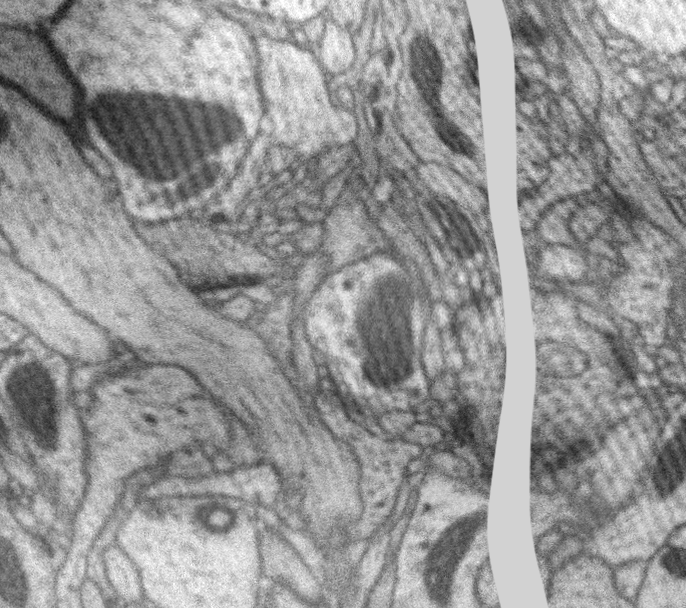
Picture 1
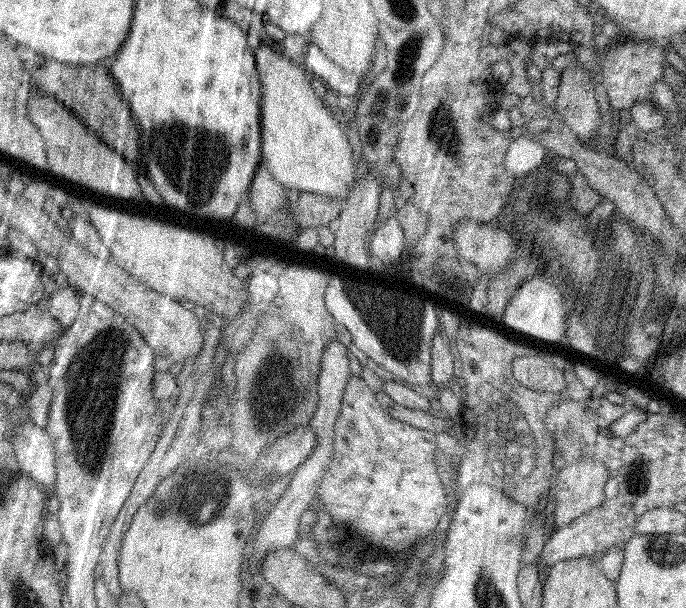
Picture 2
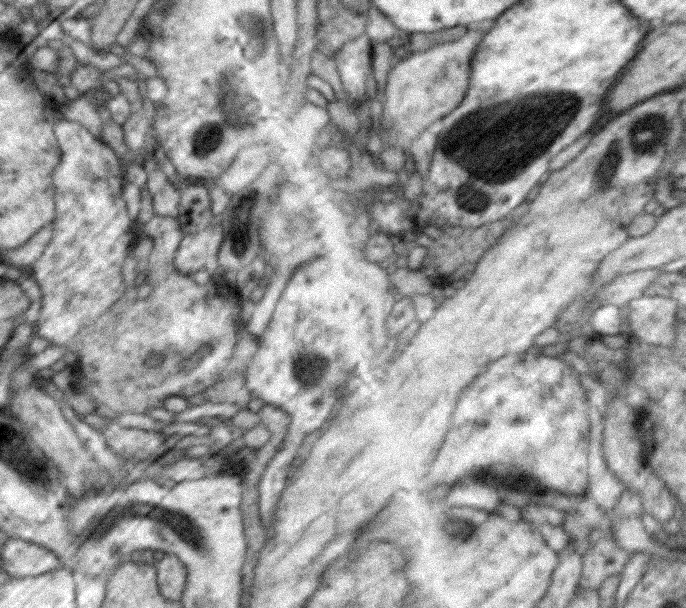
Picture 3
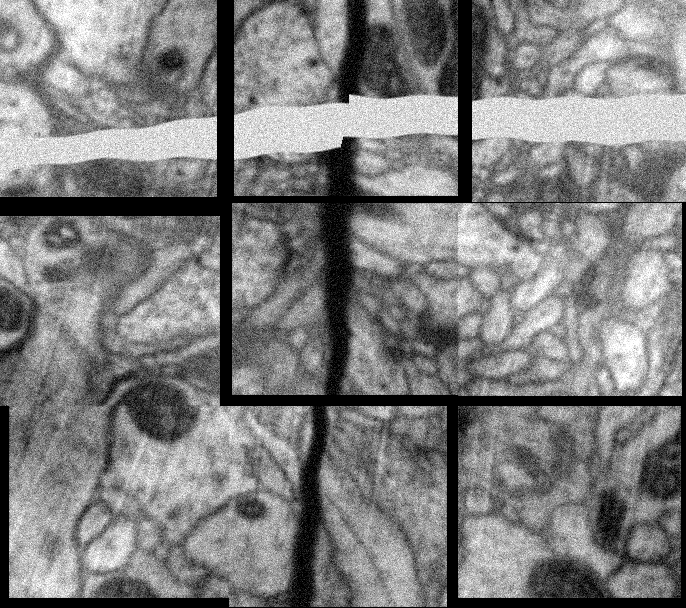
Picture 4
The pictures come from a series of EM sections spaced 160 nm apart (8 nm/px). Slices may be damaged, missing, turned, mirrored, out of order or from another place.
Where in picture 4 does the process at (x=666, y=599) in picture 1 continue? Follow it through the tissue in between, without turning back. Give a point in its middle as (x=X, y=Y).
(x=643, y=590)

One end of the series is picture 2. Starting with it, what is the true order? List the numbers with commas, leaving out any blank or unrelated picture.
2, 1, 3, 4

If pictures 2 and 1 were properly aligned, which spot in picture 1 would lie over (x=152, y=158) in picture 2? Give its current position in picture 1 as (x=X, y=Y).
(x=118, y=136)

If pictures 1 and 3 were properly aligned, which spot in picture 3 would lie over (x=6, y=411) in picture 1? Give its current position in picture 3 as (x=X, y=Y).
(x=643, y=407)

